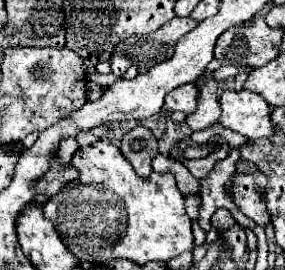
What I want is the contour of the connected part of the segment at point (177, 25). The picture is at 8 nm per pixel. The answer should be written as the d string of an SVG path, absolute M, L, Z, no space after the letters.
M172 18L168 24L164 24L158 32L152 32L148 36L130 36L128 40L120 42L112 54L112 72L116 76L122 76L130 66L136 66L138 72L150 70L152 66L168 60L174 52L176 42L196 28L198 22L188 18Z

